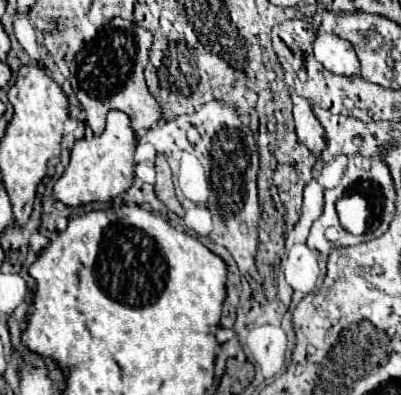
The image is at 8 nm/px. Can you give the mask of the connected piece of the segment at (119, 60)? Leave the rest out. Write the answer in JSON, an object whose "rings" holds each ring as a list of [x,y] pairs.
{"rings":[[[114,18],[106,24],[94,40],[86,42],[84,48],[76,54],[72,62],[72,74],[78,80],[76,98],[84,106],[86,124],[94,130],[94,134],[104,132],[104,122],[108,110],[122,110],[132,120],[132,130],[154,126],[160,116],[160,104],[148,92],[144,82],[144,68],[148,64],[148,52],[152,46],[152,34],[128,20]]]}

